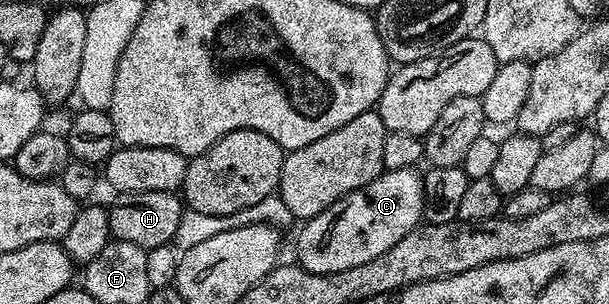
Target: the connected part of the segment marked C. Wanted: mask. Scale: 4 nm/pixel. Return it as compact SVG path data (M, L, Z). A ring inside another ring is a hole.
M418 169L384 170L369 184L359 190L349 192L341 200L337 200L325 212L306 219L302 223L303 231L299 234L299 243L295 250L299 253L298 265L309 272L332 274L345 272L345 268L357 268L357 264L369 264L377 260L381 252L389 252L397 240L409 236L416 226L423 222L423 174Z

